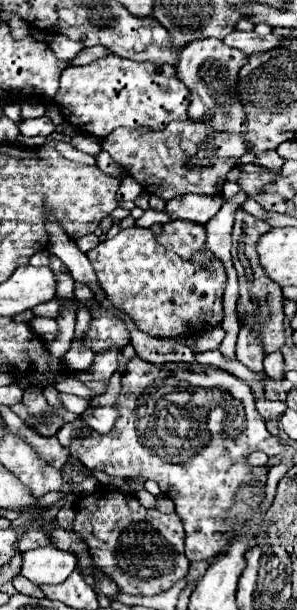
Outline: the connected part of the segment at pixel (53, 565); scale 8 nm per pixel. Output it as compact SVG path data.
M55 546L23 552L21 574L37 586L61 584L73 570L77 570L77 556L61 552Z

